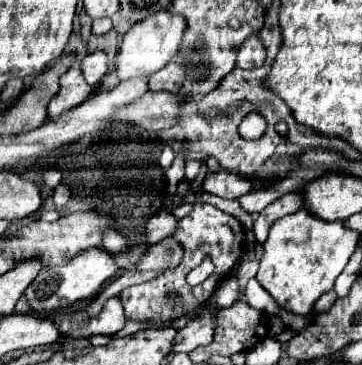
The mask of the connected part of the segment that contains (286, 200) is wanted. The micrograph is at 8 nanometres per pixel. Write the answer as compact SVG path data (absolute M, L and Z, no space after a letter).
M287 193L285 197L281 197L281 199L277 199L275 203L267 205L267 207L259 213L259 217L257 217L255 225L253 225L253 233L255 233L257 243L265 243L267 233L269 233L269 227L271 227L277 219L281 219L281 217L285 217L285 215L289 215L289 213L295 213L295 211L299 211L299 209L303 209L303 197L301 197L301 193Z

